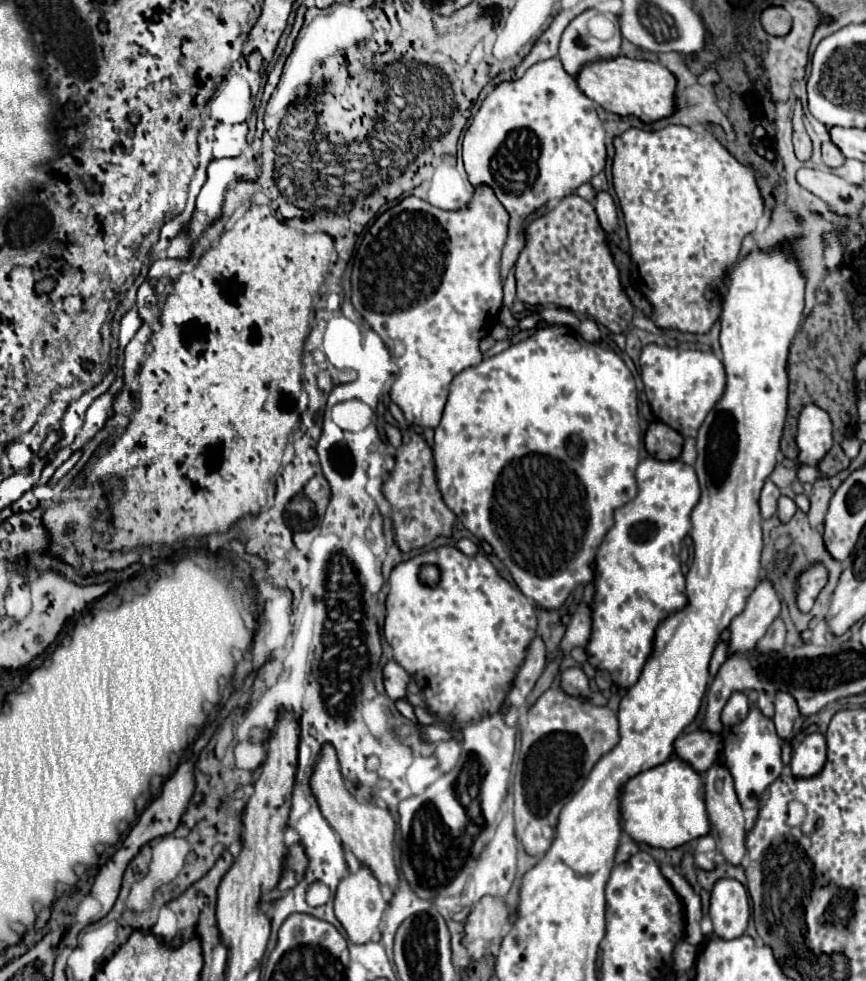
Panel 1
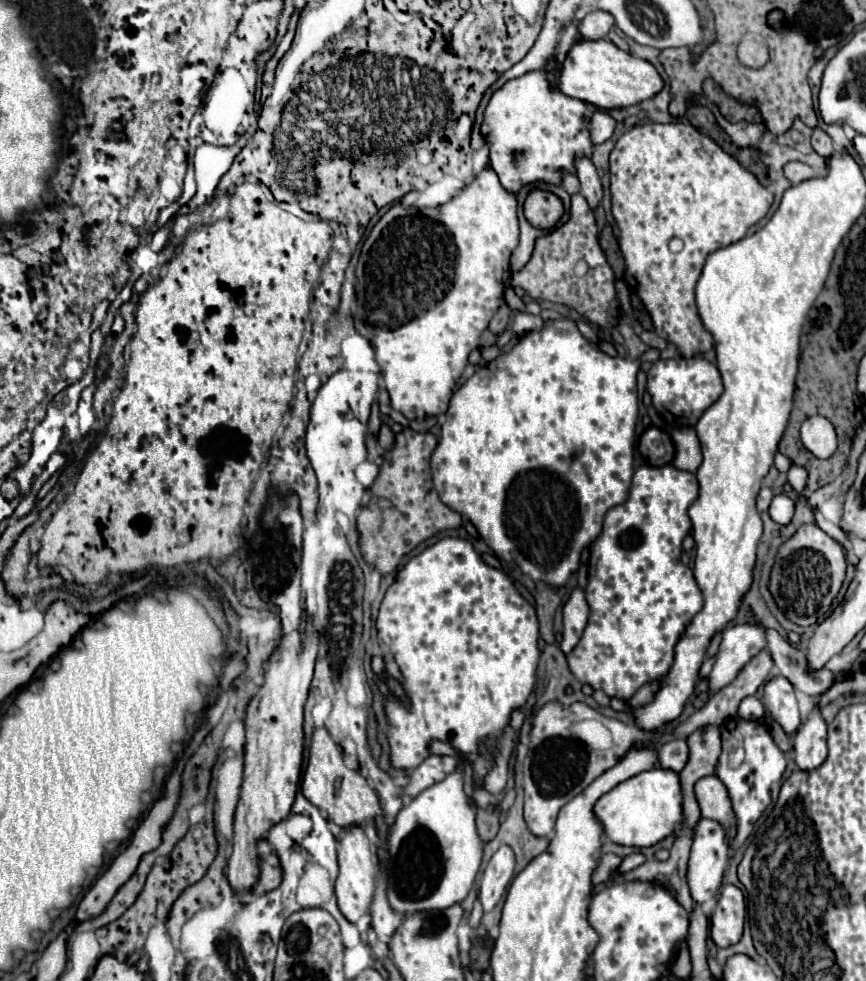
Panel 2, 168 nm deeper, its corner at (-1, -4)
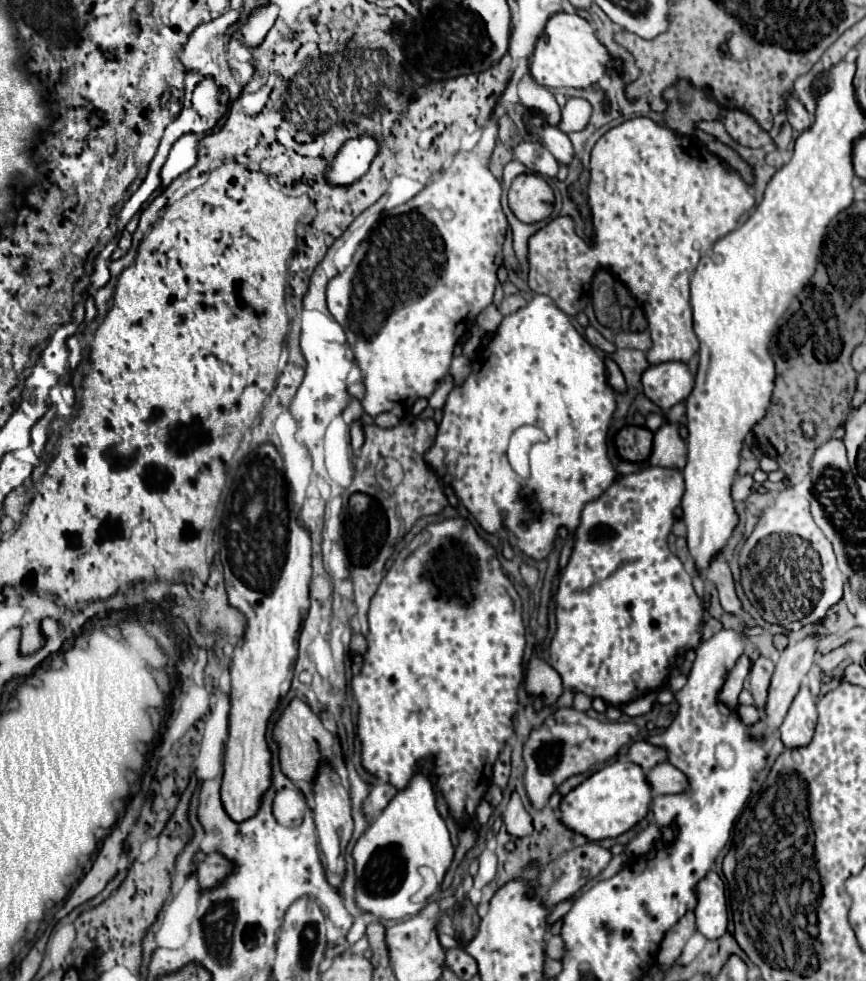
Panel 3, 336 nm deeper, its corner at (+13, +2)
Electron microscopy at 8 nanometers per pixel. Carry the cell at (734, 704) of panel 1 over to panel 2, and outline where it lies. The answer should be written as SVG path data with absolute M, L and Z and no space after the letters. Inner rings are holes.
M746 697L742 703L740 703L740 709L738 709L738 715L742 717L742 719L754 719L754 721L758 721L758 719L762 719L762 715L764 715L764 705L760 703L760 699L758 697Z

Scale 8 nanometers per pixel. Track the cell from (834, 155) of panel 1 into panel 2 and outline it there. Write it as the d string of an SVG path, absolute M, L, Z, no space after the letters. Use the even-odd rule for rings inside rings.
M814 127L812 129L812 147L822 157L832 157L836 153L834 151L834 145L832 145L832 139L820 127Z

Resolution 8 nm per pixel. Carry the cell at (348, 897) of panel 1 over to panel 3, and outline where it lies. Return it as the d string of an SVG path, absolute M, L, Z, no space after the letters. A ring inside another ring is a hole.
M322 769L322 777L318 777L318 781L314 781L314 821L316 821L316 829L318 829L318 837L320 837L320 847L324 851L326 863L328 863L328 873L338 873L338 875L346 875L346 847L348 841L352 837L352 813L350 813L350 797L348 791L342 787L336 771L330 773L330 769Z

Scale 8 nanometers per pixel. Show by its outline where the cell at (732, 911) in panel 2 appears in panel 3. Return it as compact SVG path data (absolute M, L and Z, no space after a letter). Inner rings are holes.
M710 871L696 887L698 891L698 905L696 913L696 927L706 939L718 939L726 933L728 925L728 911L726 911L726 895L722 879Z

